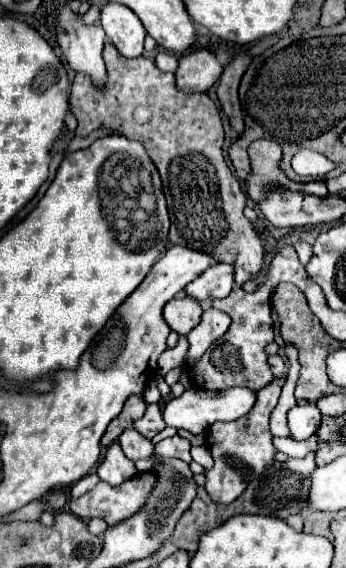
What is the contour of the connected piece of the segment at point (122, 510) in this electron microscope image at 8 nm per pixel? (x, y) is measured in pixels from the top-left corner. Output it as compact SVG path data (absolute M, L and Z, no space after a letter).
M141 473L117 487L99 481L95 489L87 491L79 499L69 499L67 507L83 521L103 517L107 525L117 525L119 521L131 517L143 507L145 497L153 489L153 483L155 483L153 473Z

